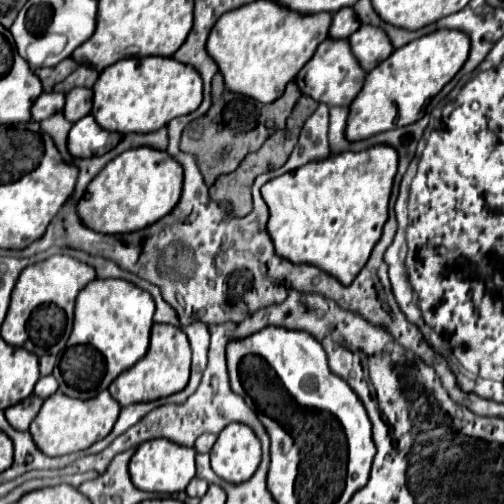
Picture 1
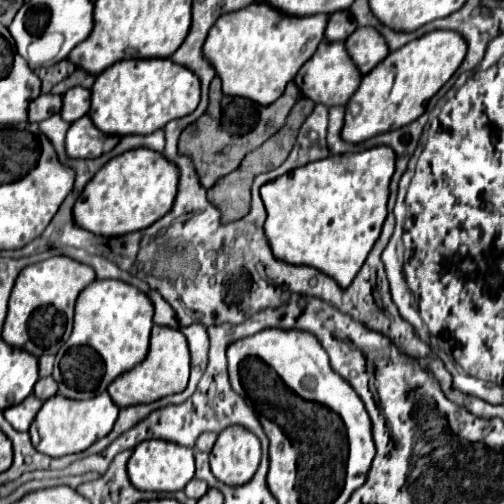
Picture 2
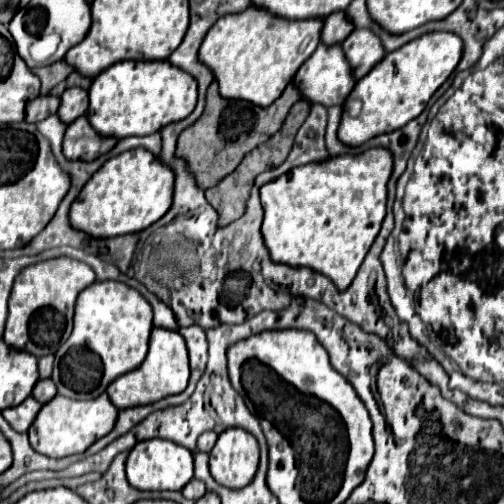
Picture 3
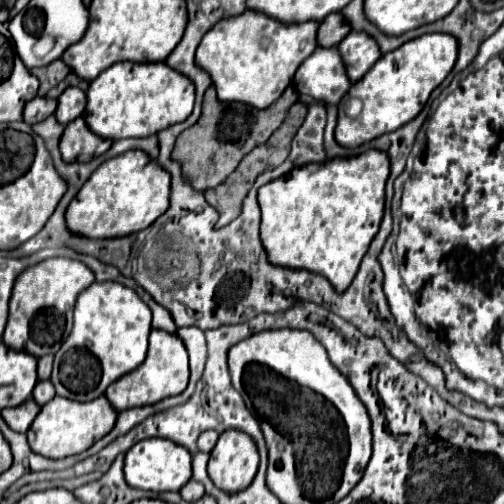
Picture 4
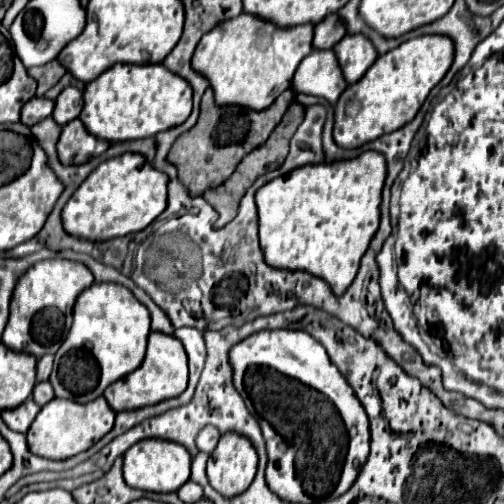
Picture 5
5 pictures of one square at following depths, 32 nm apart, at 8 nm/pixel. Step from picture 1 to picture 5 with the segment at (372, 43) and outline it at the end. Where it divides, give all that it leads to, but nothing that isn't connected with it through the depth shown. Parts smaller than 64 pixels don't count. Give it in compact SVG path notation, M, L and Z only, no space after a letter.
M362 34L344 36L344 40L334 46L334 52L342 64L342 72L348 84L358 82L378 58L374 44Z

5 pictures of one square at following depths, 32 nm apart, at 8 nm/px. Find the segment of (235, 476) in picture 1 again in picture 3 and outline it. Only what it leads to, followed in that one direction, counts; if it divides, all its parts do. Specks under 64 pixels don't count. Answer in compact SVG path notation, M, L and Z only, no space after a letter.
M228 428L218 436L218 442L210 452L210 474L218 484L242 488L254 478L258 460L258 440L242 428Z

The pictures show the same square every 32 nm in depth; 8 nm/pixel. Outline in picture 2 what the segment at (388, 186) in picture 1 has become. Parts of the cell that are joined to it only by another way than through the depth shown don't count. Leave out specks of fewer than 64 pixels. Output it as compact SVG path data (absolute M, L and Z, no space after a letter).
M374 146L358 154L346 152L338 156L328 156L318 162L310 162L264 184L260 188L268 212L264 232L268 236L274 256L288 264L314 266L320 272L334 278L342 288L350 286L350 282L366 262L374 242L380 236L382 224L388 214L390 180L394 170L396 170L396 154L392 152L392 148Z

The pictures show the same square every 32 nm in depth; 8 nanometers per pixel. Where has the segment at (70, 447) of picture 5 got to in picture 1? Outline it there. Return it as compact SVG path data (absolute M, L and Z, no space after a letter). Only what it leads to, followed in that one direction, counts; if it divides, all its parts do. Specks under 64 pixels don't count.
M108 390L100 392L94 398L86 398L86 400L56 392L44 400L44 404L34 420L40 430L40 434L34 436L36 446L48 456L62 456L62 454L86 450L94 442L98 442L110 434L112 426L118 420L118 414L120 414L120 404L110 396Z

